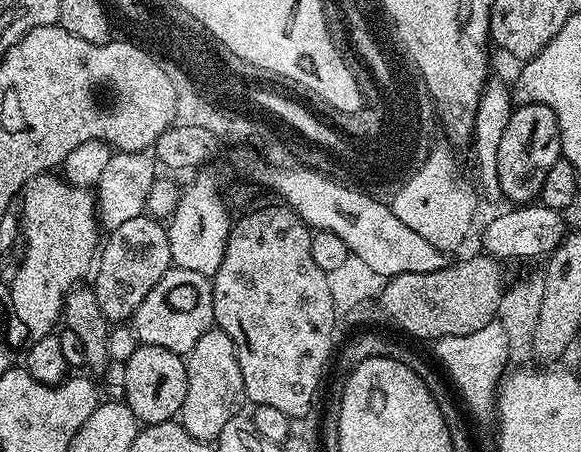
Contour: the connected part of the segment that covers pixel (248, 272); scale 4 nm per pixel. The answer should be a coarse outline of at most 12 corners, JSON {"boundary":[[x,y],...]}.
{"boundary":[[247,210],[212,276],[244,393],[291,420],[336,351],[296,212]]}

